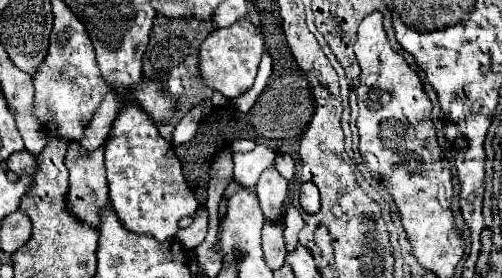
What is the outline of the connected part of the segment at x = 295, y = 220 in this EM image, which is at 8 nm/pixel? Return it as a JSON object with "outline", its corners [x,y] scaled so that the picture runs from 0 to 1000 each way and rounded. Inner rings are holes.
{"outline":[[[576,737],[568,759],[568,874],[572,874],[572,903],[588,903],[596,881],[596,831],[604,824],[604,781],[596,766],[596,752],[588,737]]]}

